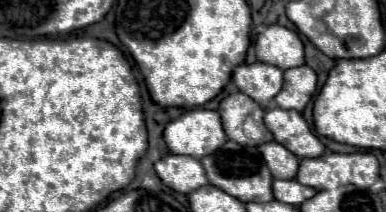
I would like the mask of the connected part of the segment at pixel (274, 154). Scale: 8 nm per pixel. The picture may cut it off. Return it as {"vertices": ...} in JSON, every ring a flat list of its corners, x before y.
{"vertices":[[278,141,262,143,258,149,260,149,266,165,270,167,274,179,294,179,296,177,300,161,298,161,298,157,294,153,290,153]]}

